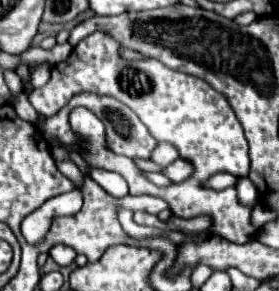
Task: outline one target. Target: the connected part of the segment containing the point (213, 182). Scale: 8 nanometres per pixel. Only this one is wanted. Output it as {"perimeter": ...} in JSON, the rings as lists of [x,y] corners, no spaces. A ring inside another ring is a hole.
{"perimeter":[[[218,172],[218,174],[210,176],[202,186],[204,188],[212,188],[212,190],[224,190],[224,188],[234,186],[234,184],[236,184],[236,176],[226,174],[226,172]]]}

